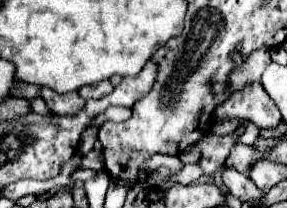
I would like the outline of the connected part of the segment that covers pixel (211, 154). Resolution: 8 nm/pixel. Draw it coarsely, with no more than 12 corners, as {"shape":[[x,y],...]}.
{"shape":[[243,130],[201,140],[199,168],[205,176],[217,172],[225,162],[227,150],[239,142]]}

